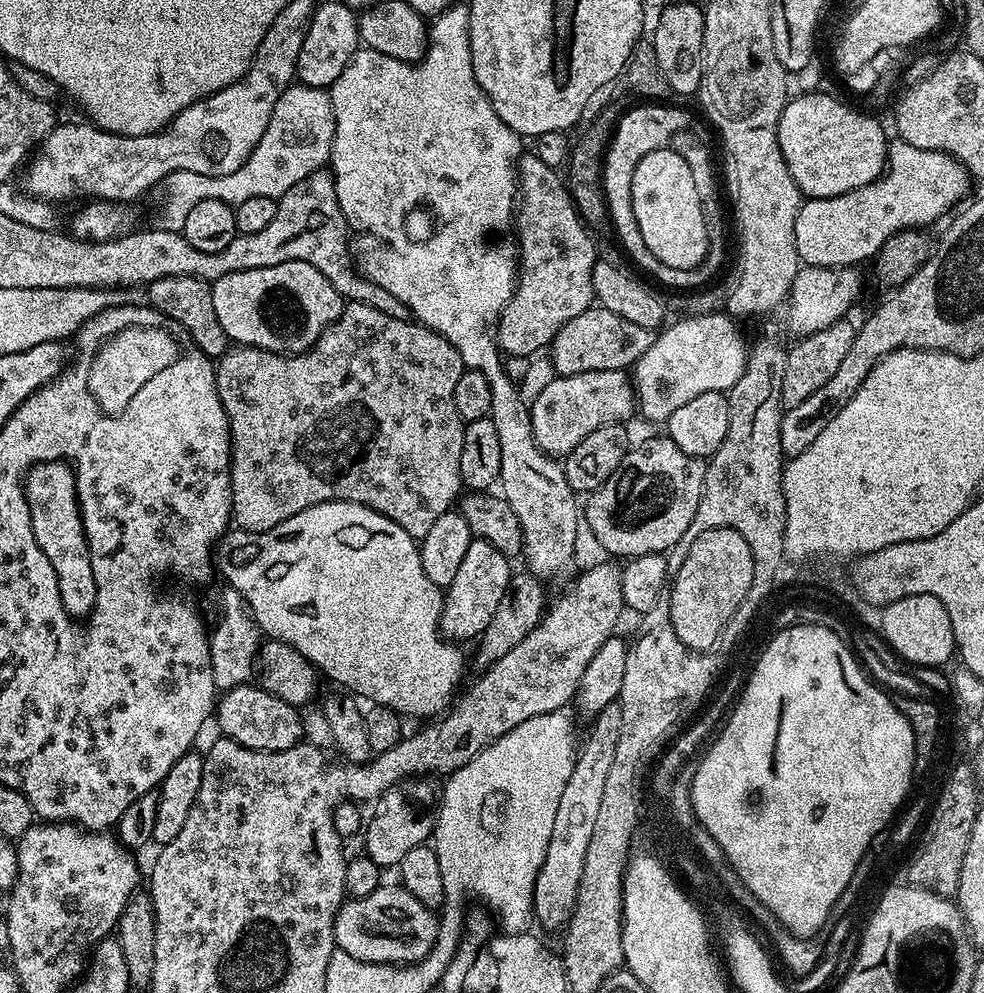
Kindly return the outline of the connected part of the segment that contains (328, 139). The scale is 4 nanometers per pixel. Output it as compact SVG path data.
M299 82L293 83L274 105L274 114L270 114L266 134L262 134L262 139L258 142L258 146L254 146L250 158L246 158L246 162L238 166L234 174L207 176L206 174L193 174L191 170L178 170L165 178L162 185L164 205L160 208L161 214L164 215L162 227L171 232L183 231L188 213L203 200L221 200L235 206L246 202L246 198L279 198L282 194L286 194L286 190L290 190L290 186L302 182L302 178L314 172L321 171L329 163L333 142L334 114L331 95L323 88L311 88Z

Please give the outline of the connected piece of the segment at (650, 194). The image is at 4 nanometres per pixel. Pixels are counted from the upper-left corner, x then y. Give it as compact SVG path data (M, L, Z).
M671 146L659 148L638 166L634 166L634 182L630 186L634 202L634 218L638 218L638 230L646 241L646 250L666 266L674 270L690 270L708 257L708 231L702 214L702 201L694 190L694 178L686 158Z

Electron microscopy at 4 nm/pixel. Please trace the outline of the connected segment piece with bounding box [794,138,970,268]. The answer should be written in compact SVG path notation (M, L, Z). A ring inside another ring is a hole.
M893 139L888 145L886 171L880 179L846 194L808 198L801 203L794 222L794 242L800 259L809 268L851 268L860 266L863 260L871 261L891 236L909 230L924 230L927 224L942 219L948 208L954 207L967 194L968 180L968 169L948 152L922 150L902 139Z

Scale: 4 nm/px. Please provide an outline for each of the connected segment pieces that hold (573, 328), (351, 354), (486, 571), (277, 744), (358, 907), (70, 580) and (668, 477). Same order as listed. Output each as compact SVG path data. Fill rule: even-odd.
M593 306L578 314L578 318L570 318L570 322L558 330L550 345L550 359L552 367L561 376L594 370L628 370L642 358L642 354L646 354L646 350L650 350L653 339L653 329L626 322L626 318L618 318L618 314L610 310Z
M348 302L340 311L340 317L325 328L316 343L306 352L281 354L261 348L232 346L215 361L214 367L218 398L222 402L224 413L228 415L228 435L232 437L232 520L239 531L274 530L274 526L286 522L286 518L310 506L331 500L345 500L366 506L398 522L398 526L402 526L406 534L419 542L430 530L430 526L434 526L434 522L438 522L438 518L442 518L442 514L446 514L457 503L462 492L460 466L465 421L460 419L454 406L454 386L466 369L458 350L454 350L454 346L450 346L446 338L442 338L431 328L408 318L390 318L390 314L374 310L374 306Z
M473 539L472 544L466 546L462 566L458 566L454 582L450 582L443 593L440 634L445 640L475 641L486 630L486 626L490 626L490 618L494 618L494 610L498 610L498 602L502 602L502 594L506 594L506 586L514 575L514 568L508 564L511 564L509 557L503 556L488 540Z
M252 682L223 693L214 709L214 720L215 723L220 723L220 728L224 731L221 733L227 739L253 748L256 752L286 750L301 743L303 737L301 713L281 698L276 698Z
M402 886L375 888L370 894L345 899L334 918L334 938L341 952L367 964L407 966L425 960L436 942L438 916Z
M42 460L32 465L24 478L24 493L34 538L56 571L62 606L73 618L87 617L96 606L96 583L90 566L88 539L84 533L84 519L80 516L80 498L76 494L76 473L72 464L63 460Z
M666 434L660 436L652 436L649 440L644 440L640 445L633 447L622 458L622 466L618 466L618 470L614 470L614 474L610 474L610 478L605 484L601 484L597 492L591 493L588 504L588 516L586 512L586 528L592 531L592 536L609 552L612 556L624 556L623 558L631 558L633 556L641 556L642 554L654 554L655 552L664 554L672 548L682 534L686 534L686 526L690 526L690 522L694 522L694 510L698 510L698 502L702 498L702 490L704 489L704 470L706 464L699 456L687 456L682 450L678 450L678 446Z

